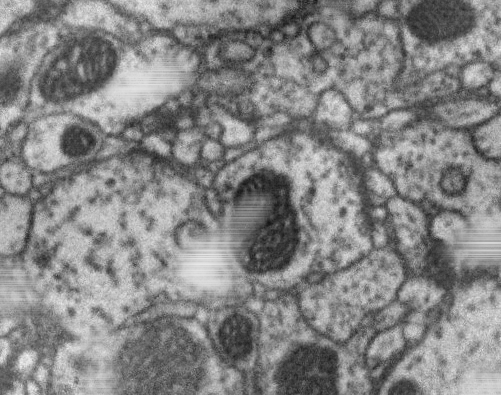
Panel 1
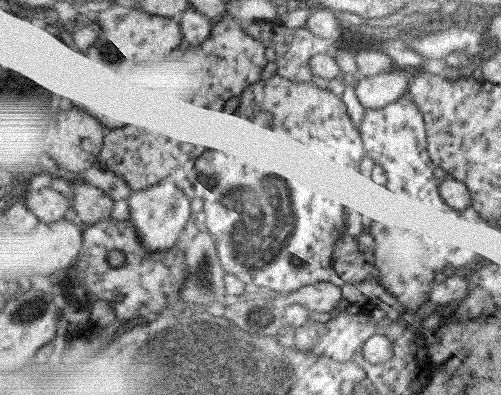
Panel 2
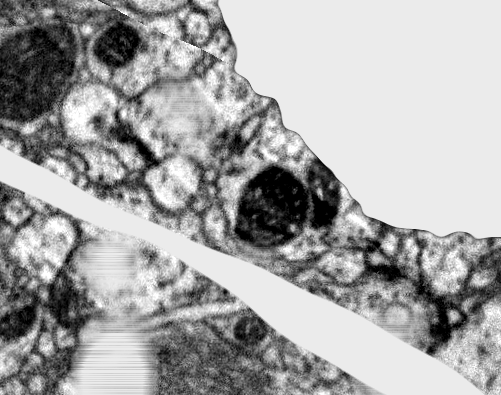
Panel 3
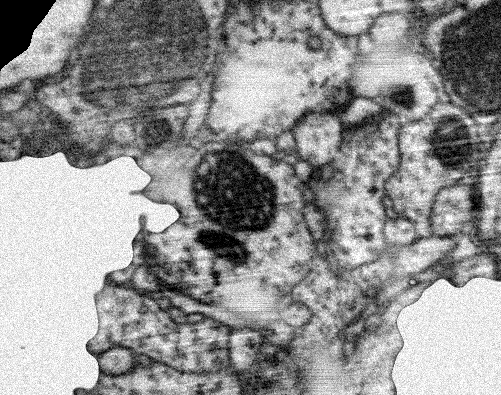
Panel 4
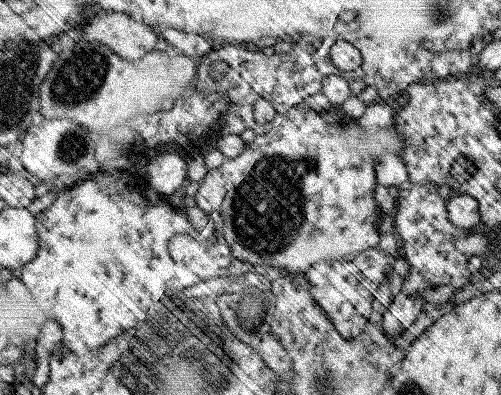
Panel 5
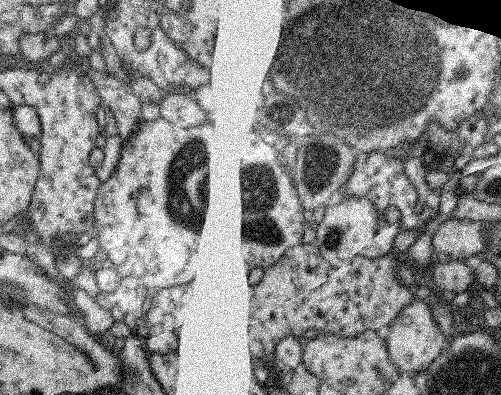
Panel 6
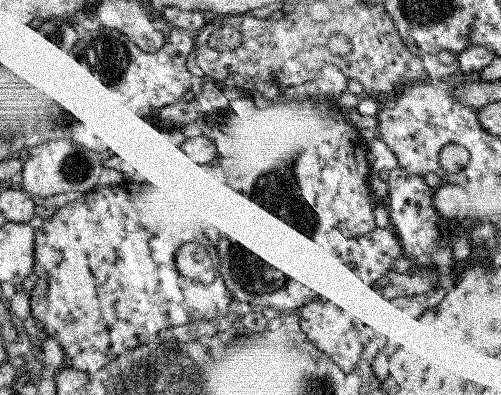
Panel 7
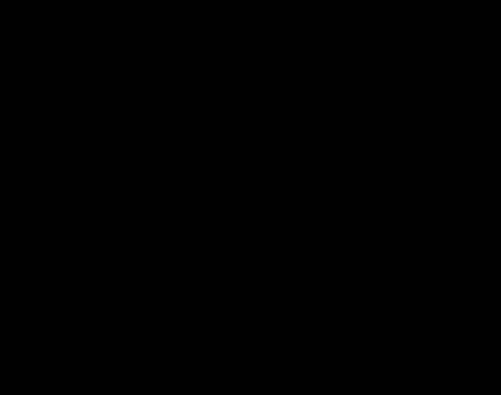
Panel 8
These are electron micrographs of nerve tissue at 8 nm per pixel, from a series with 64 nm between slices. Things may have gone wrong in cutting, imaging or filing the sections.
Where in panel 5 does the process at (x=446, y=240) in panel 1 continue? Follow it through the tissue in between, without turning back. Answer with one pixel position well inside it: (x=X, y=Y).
(x=462, y=211)

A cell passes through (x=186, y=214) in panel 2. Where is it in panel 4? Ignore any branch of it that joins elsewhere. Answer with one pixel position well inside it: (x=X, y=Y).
(x=318, y=137)

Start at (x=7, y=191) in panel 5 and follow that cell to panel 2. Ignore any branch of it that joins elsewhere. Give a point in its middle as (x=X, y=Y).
(x=49, y=207)

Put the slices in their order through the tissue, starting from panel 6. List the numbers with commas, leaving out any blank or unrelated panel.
6, 2, 3, 4, 5, 7, 1

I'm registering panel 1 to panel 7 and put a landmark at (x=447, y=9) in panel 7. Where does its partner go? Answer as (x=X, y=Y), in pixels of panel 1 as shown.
(x=454, y=22)

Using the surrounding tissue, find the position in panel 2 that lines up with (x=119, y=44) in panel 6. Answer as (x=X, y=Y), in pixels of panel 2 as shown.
(x=397, y=333)

